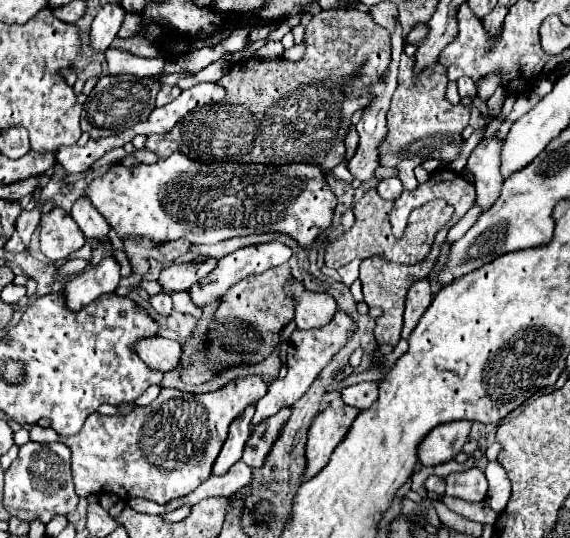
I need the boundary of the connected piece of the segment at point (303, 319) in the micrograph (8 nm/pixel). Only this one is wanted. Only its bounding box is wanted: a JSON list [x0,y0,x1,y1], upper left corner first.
[285,275,337,329]

